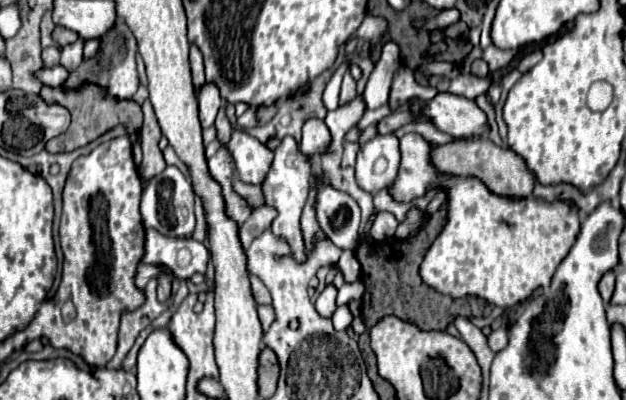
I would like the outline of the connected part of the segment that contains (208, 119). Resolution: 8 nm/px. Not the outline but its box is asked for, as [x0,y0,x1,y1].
[197,82,221,128]

